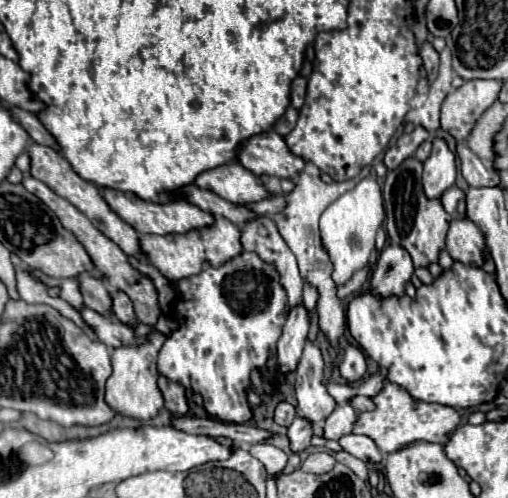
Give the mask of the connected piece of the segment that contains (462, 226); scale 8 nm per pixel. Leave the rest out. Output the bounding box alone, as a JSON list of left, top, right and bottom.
[446,218,486,268]

